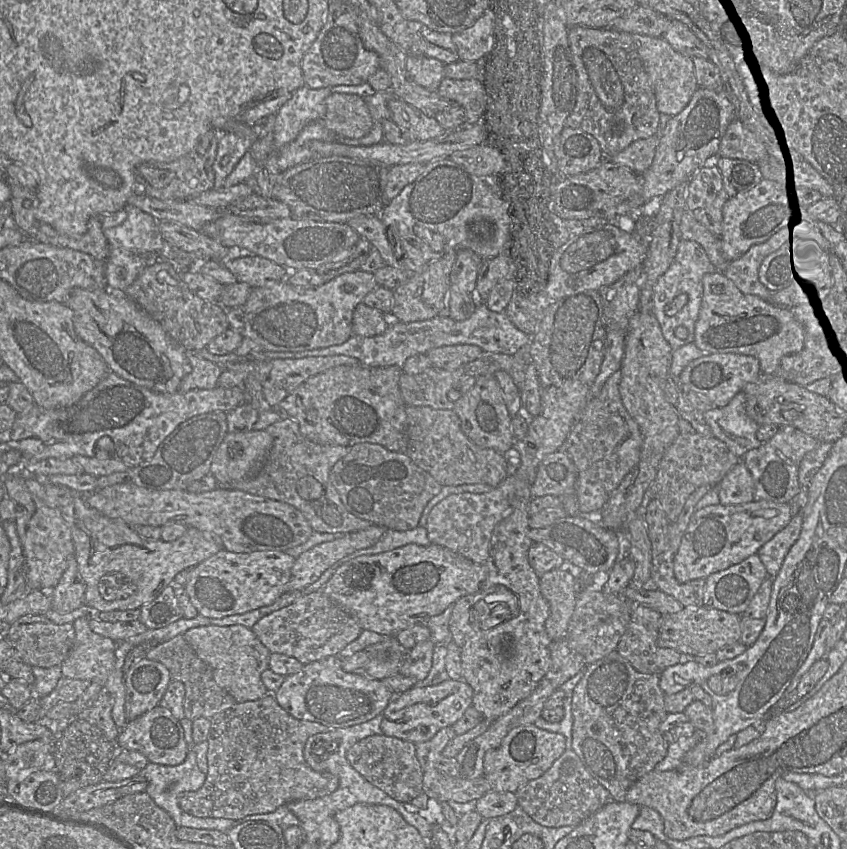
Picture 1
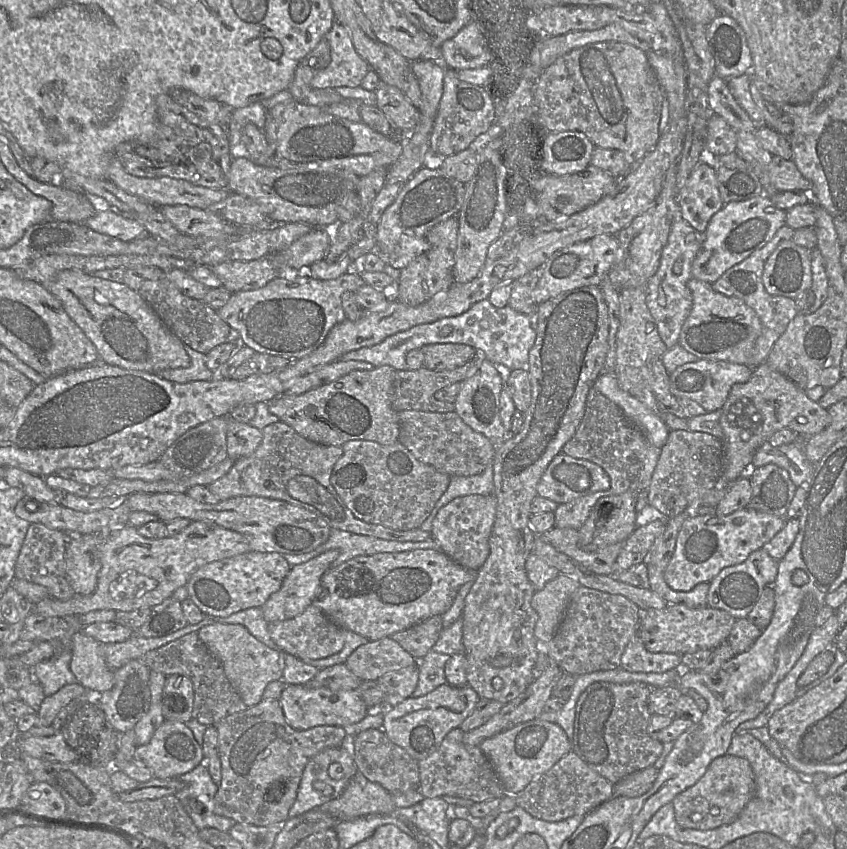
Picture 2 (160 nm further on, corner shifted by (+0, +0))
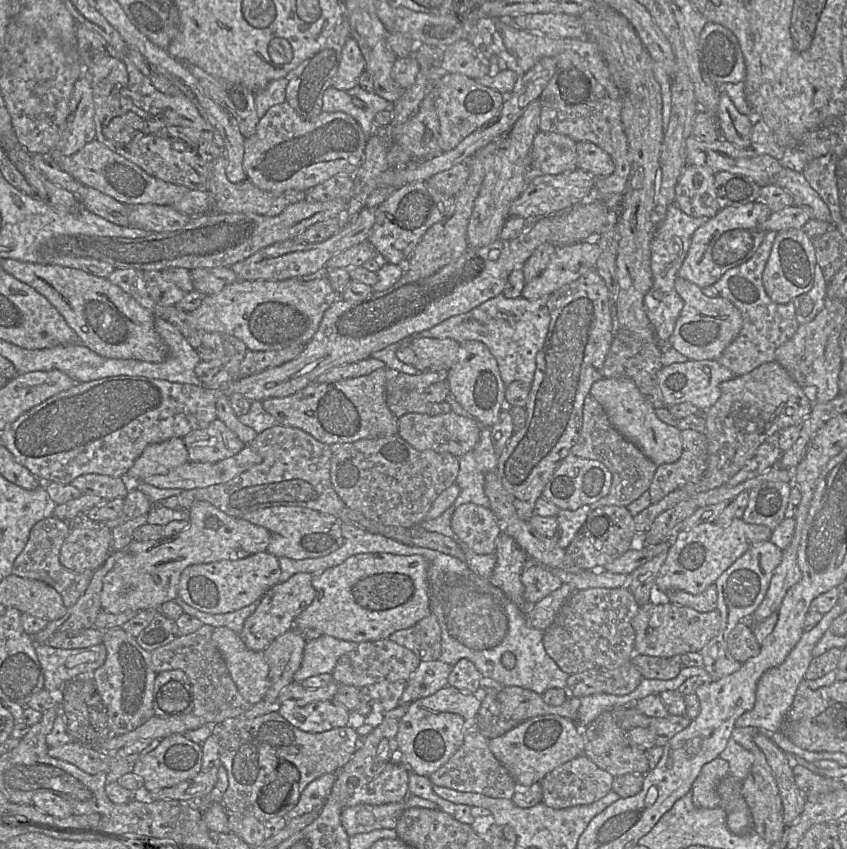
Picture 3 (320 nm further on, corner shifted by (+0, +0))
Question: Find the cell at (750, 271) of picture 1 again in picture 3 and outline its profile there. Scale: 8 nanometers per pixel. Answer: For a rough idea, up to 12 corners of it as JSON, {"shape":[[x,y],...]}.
{"shape":[[776,234],[726,271],[706,296],[741,313],[716,360],[735,376],[774,362],[800,325],[794,303],[773,302],[762,275]]}

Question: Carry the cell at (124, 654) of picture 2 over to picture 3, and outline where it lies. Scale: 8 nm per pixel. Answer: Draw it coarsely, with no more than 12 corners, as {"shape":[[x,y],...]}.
{"shape":[[36,644],[44,688],[62,706],[62,686],[93,680],[105,646],[60,649]]}

